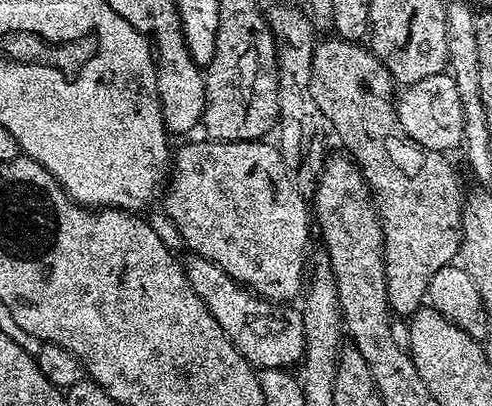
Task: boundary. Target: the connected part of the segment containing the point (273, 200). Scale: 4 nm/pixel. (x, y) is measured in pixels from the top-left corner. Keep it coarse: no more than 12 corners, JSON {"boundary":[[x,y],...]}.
{"boundary":[[190,142],[162,202],[260,298],[304,290],[312,212],[277,145]]}

